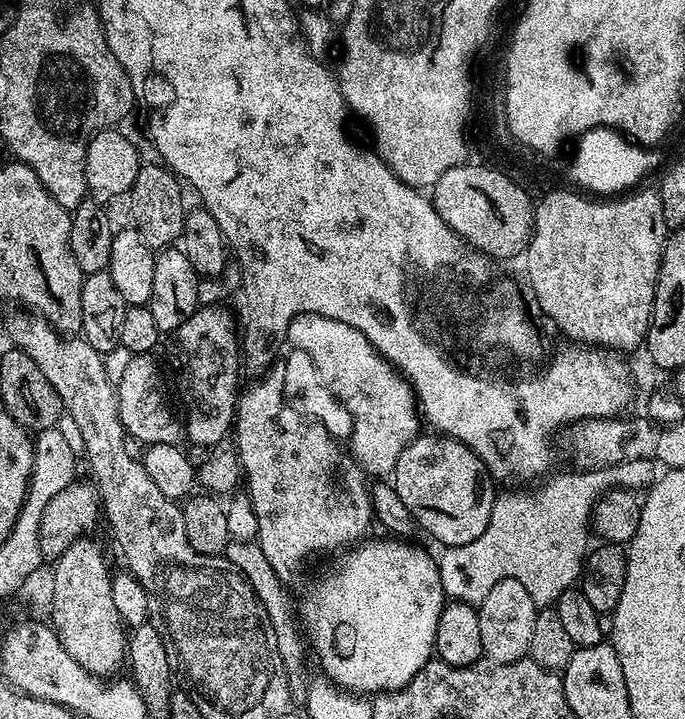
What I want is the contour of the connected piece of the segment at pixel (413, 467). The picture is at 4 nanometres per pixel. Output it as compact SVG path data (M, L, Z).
M421 434L409 442L398 457L390 480L423 531L425 528L444 548L463 546L486 530L498 488L484 463L460 440L431 435Z

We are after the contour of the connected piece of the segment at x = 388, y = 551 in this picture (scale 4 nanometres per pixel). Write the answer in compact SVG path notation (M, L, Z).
M404 538L372 539L347 549L339 557L340 565L325 574L324 581L298 608L307 643L320 659L319 671L357 694L396 692L412 681L414 674L433 659L438 618L446 603L439 563L426 549Z

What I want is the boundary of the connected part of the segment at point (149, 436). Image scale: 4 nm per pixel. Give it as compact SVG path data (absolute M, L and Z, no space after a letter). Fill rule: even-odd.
M152 354L127 357L128 365L121 370L120 380L118 376L115 385L116 396L120 399L120 420L124 423L125 433L133 441L141 440L144 446L156 443L179 445L182 440L182 424L177 413L175 416L168 409L168 400L160 389L160 368L155 358Z

